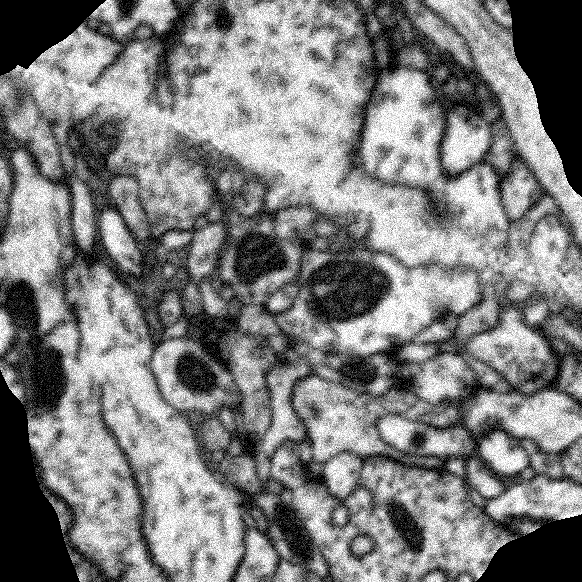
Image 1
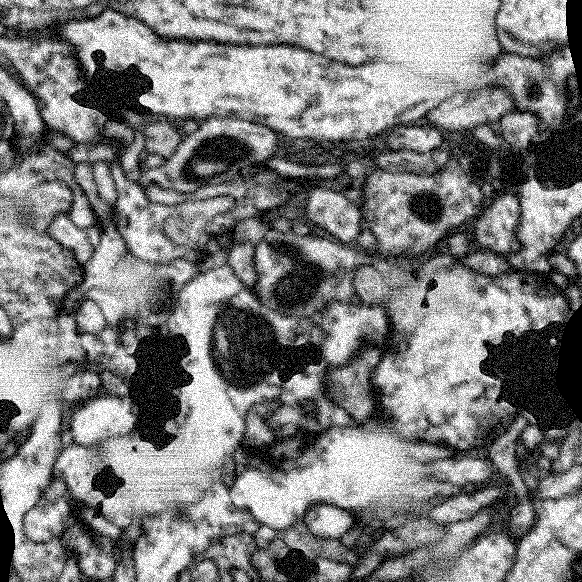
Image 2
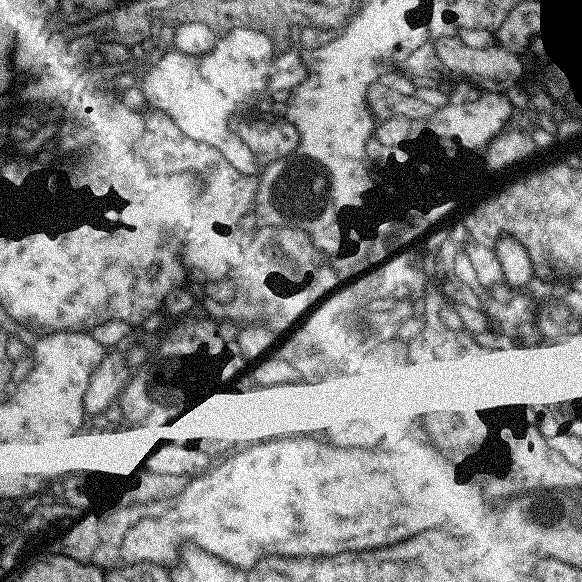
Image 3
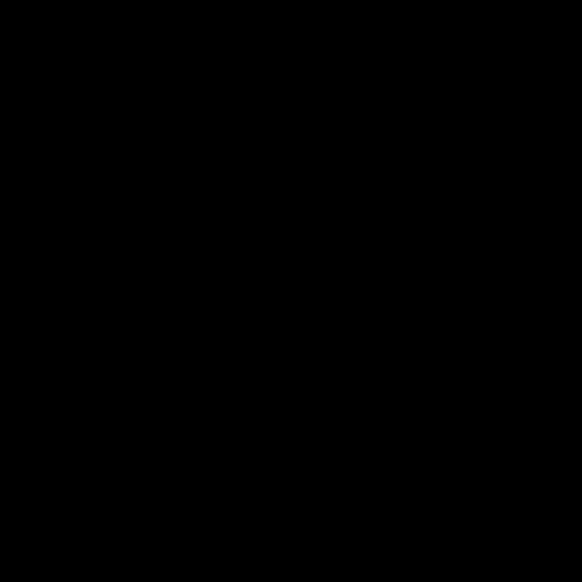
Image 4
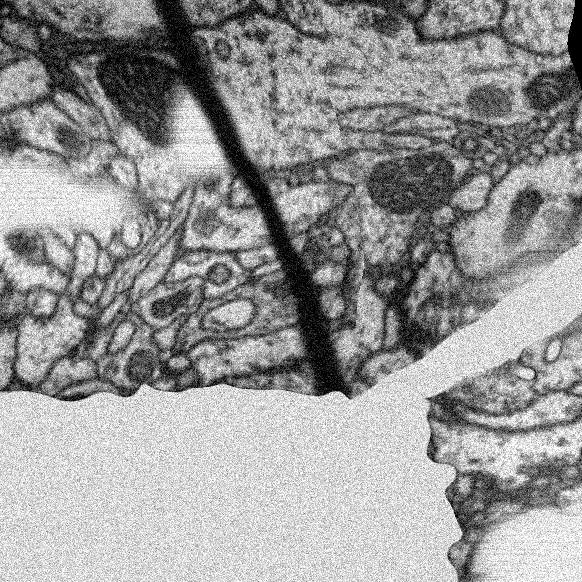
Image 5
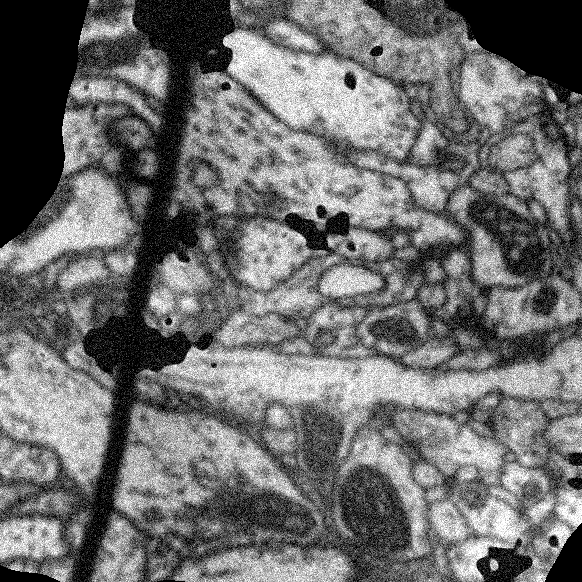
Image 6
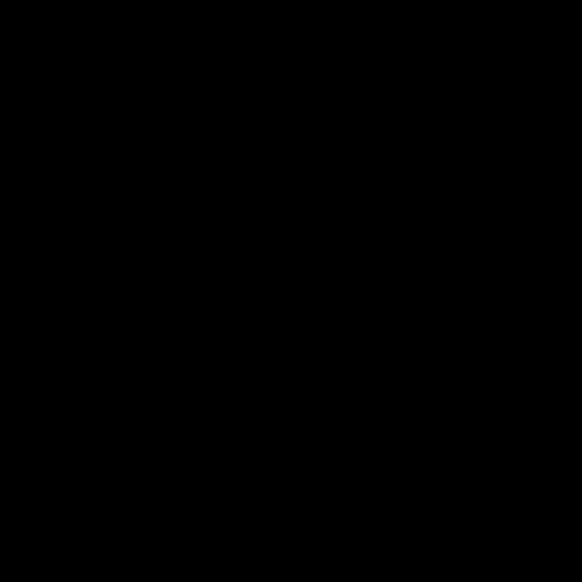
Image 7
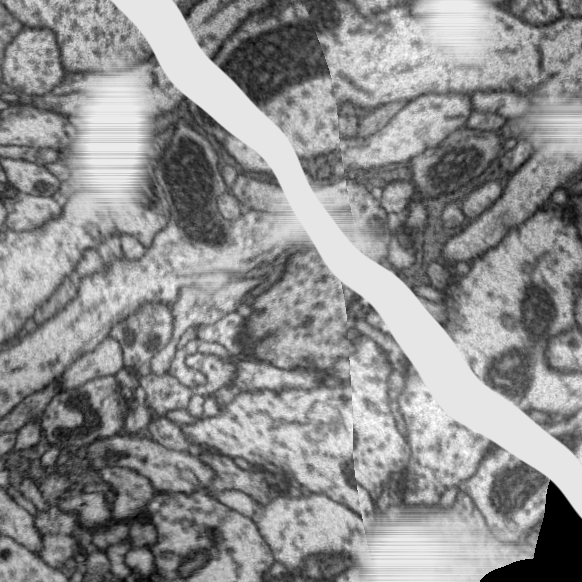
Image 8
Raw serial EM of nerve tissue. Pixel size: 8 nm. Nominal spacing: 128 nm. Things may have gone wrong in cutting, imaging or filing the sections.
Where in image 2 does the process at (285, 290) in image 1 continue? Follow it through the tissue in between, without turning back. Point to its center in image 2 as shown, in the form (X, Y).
(241, 255)

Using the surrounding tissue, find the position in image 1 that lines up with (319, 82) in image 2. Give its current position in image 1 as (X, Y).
(101, 353)

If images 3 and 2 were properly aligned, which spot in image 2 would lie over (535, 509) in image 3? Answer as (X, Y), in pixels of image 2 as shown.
(47, 24)

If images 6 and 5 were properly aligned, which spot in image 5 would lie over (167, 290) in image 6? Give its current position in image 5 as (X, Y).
(343, 263)

